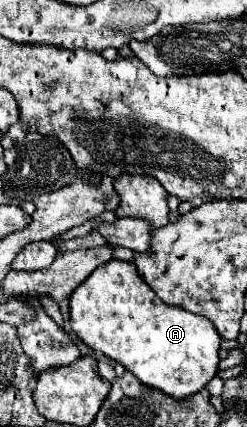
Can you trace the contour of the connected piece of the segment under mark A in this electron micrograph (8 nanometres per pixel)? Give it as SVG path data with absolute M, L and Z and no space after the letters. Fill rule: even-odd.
M112 259L100 265L92 275L80 283L70 295L70 327L72 331L92 349L104 353L106 357L122 363L130 373L134 373L144 385L156 387L174 399L184 399L200 391L218 371L218 349L220 335L212 327L210 319L192 315L190 311L166 305L156 297L156 293L138 275L136 265L128 261Z

